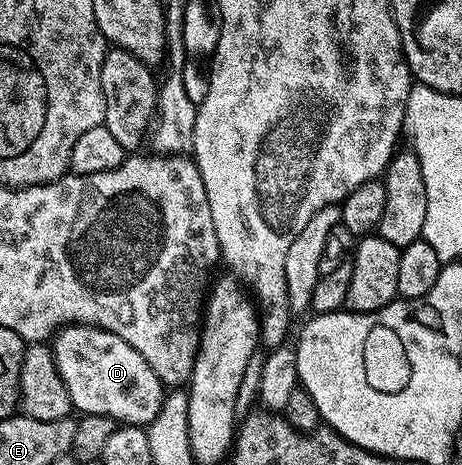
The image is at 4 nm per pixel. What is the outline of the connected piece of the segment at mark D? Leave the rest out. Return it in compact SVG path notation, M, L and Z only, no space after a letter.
M65 325L51 339L51 350L59 377L67 387L74 408L87 415L98 415L101 411L109 411L107 417L117 420L121 425L147 425L159 413L161 402L167 391L160 377L143 361L123 337L105 331L102 327L87 327L84 325Z

